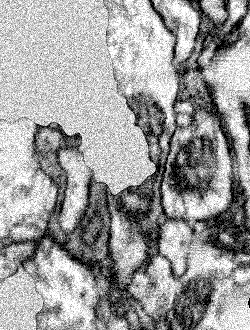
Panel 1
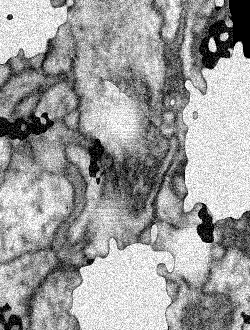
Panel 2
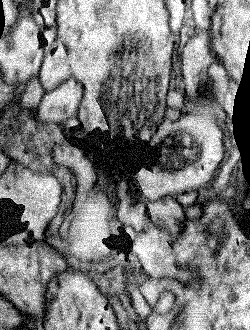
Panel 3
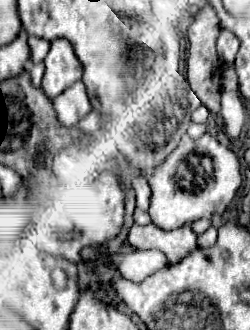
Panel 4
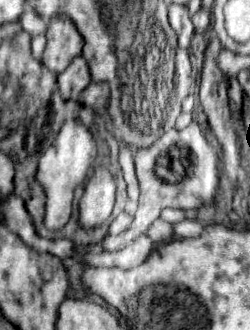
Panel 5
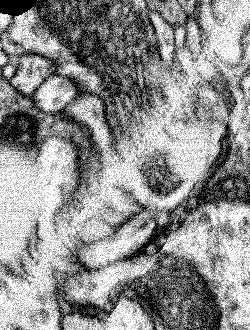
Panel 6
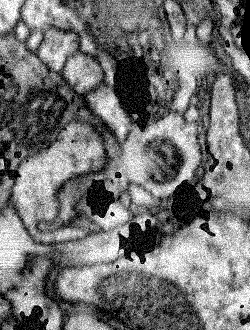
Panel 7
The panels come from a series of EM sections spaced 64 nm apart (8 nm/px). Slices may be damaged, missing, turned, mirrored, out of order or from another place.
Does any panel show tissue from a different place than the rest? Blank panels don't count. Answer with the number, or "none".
none

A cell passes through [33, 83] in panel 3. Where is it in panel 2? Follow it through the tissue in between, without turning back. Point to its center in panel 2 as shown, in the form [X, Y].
[27, 107]

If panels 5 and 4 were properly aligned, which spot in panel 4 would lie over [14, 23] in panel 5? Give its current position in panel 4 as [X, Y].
[14, 49]

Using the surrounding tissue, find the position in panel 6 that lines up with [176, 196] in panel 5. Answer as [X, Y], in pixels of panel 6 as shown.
[174, 203]

